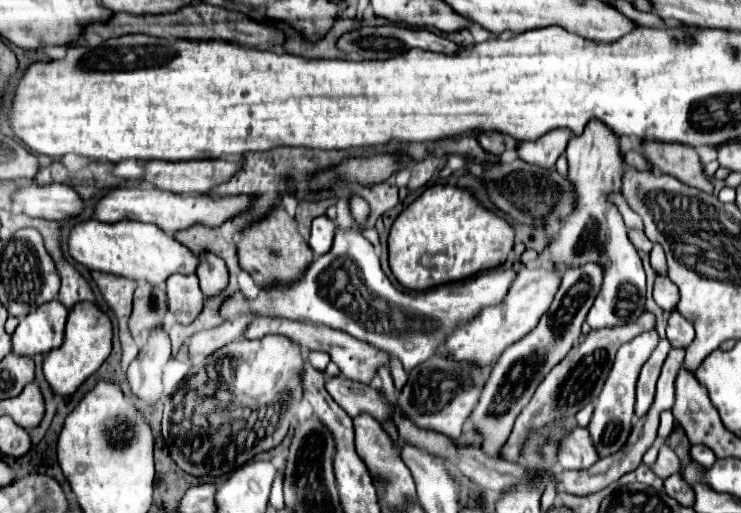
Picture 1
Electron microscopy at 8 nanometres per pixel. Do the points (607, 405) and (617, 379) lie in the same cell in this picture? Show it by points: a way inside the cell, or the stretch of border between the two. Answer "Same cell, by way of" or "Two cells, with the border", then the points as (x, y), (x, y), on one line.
Same cell, by way of (608, 398)

